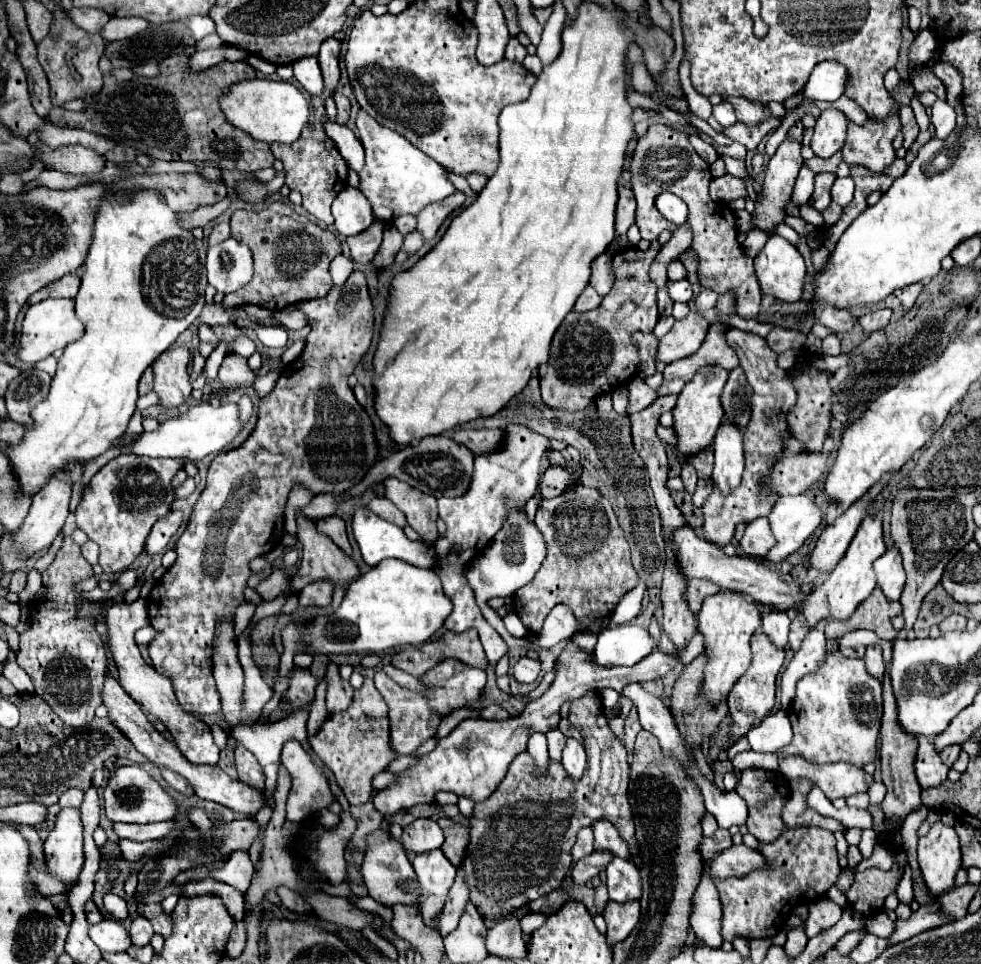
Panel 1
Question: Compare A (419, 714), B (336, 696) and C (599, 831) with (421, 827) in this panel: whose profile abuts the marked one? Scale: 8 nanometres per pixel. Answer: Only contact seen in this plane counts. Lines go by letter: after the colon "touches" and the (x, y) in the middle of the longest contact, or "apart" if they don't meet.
A: apart
B: apart
C: apart

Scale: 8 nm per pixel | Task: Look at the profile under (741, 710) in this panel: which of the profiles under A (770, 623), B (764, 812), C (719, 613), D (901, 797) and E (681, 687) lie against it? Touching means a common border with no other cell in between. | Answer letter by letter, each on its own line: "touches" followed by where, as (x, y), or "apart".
A: touches (772, 642)
B: apart
C: touches (746, 668)
D: apart
E: touches (726, 705)

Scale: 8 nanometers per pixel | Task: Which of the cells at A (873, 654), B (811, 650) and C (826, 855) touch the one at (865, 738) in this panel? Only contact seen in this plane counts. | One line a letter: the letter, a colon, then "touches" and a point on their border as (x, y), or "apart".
A: touches (868, 672)
B: touches (802, 677)
C: apart

